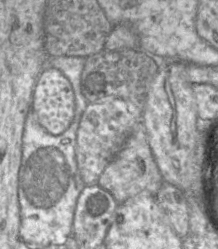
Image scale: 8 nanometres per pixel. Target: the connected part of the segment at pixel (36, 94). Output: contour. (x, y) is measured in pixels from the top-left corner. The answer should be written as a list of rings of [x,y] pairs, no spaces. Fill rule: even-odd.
[[[50,65],[43,68],[33,90],[32,110],[39,124],[53,136],[70,126],[75,114],[75,94],[60,70]]]

